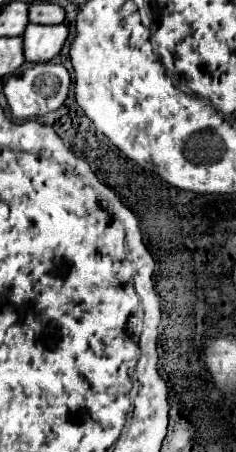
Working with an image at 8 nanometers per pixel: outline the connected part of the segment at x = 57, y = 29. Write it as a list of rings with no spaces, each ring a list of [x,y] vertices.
[[[27,25],[23,31],[23,55],[29,63],[51,61],[67,39],[67,25]]]

